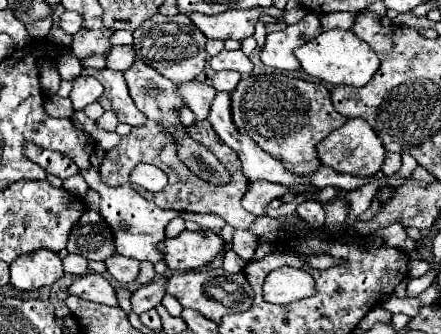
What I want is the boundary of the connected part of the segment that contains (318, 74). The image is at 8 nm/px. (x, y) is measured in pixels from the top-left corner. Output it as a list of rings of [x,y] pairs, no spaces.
[[[341,28],[321,32],[315,40],[297,48],[295,56],[299,58],[301,68],[307,74],[323,82],[347,84],[347,86],[365,86],[381,66],[379,56],[371,50],[371,46],[365,40],[359,40],[353,30],[341,30]]]

